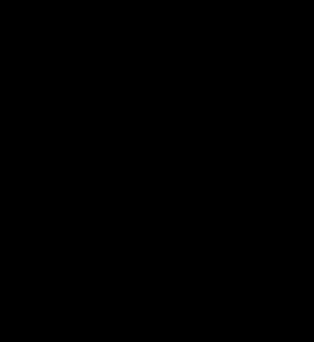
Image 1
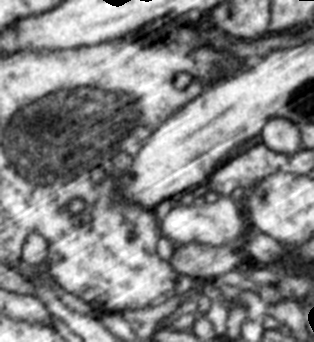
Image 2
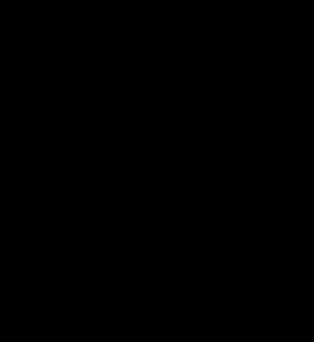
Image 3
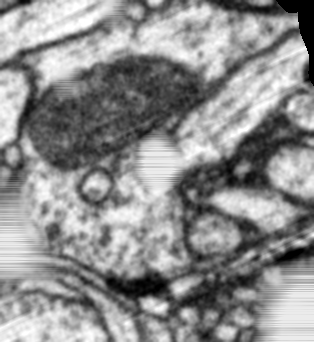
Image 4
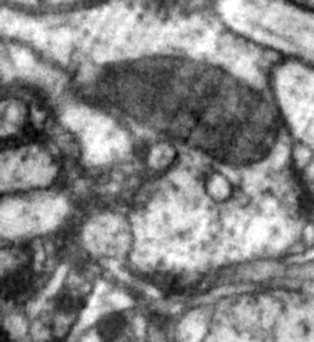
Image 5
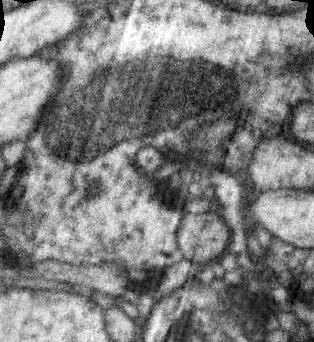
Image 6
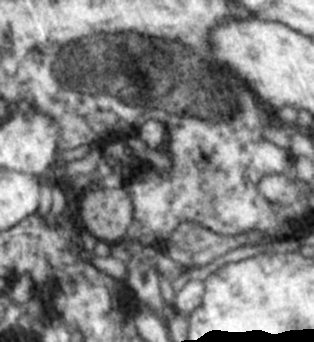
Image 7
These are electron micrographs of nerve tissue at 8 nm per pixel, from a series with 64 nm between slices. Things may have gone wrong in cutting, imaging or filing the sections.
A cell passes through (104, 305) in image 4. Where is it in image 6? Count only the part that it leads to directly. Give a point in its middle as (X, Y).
(126, 333)

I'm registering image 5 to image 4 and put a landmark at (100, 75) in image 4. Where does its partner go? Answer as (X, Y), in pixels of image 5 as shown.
(213, 75)

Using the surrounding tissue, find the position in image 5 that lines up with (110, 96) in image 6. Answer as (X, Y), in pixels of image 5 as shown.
(203, 96)

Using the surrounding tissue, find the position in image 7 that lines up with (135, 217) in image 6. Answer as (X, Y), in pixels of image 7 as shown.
(167, 189)

